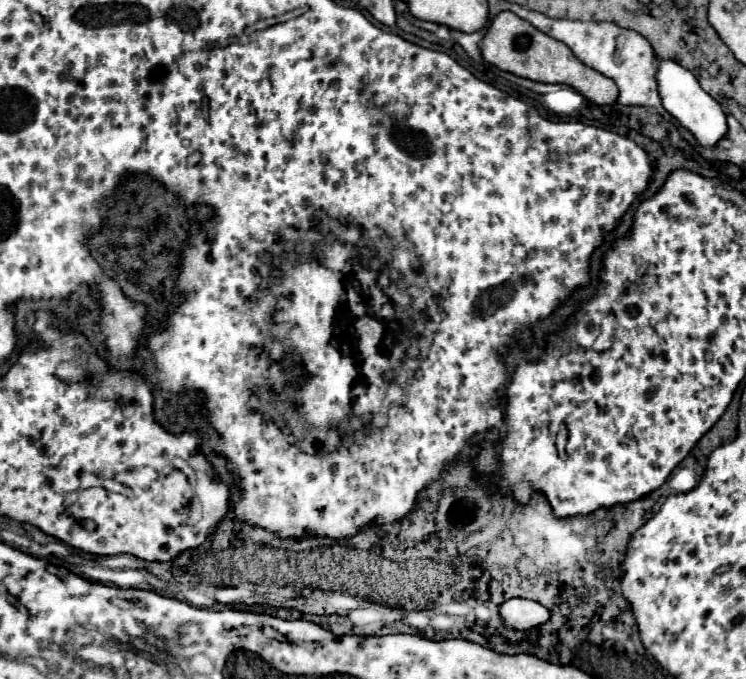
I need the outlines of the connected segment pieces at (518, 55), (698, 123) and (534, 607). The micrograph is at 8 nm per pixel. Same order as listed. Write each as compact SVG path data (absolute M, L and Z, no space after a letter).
M499 12L491 20L479 48L481 48L483 60L497 66L499 70L505 70L505 72L511 72L515 76L529 78L529 80L535 80L535 82L567 84L597 106L607 106L607 104L617 102L619 90L617 90L617 86L611 78L599 74L597 70L593 70L589 66L585 66L581 60L577 60L571 54L571 50L563 42L543 34L535 26L531 26L529 22L515 16L513 12Z
M657 60L657 84L659 84L659 96L663 100L663 108L695 136L699 146L711 148L727 134L729 126L723 108L707 92L701 90L697 78L687 68L671 60Z
M511 598L499 606L499 614L505 626L515 630L531 630L535 626L545 624L551 618L551 610L539 602Z

